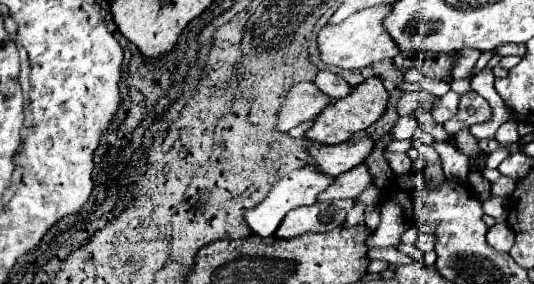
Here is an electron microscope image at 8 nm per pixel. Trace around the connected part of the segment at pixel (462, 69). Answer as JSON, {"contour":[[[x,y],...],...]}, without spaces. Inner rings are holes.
{"contour":[[[465,48],[465,50],[459,50],[457,54],[459,54],[461,58],[459,58],[459,62],[455,64],[455,68],[453,68],[453,78],[467,78],[467,76],[471,78],[471,76],[475,76],[473,68],[481,55],[481,51]]]}

